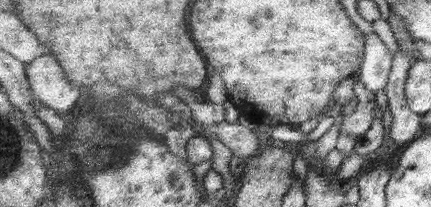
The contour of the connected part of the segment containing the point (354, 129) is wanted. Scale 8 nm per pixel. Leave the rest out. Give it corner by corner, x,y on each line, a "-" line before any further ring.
359,81
356,83
355,95
358,100
357,107
352,114
342,115
344,121
340,125
339,132
358,142
371,129
371,123
375,121
379,107
375,101
375,93
369,91
369,88
365,88
365,85

